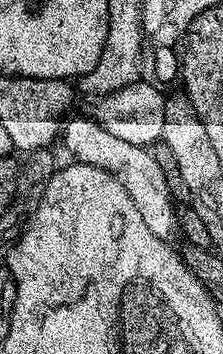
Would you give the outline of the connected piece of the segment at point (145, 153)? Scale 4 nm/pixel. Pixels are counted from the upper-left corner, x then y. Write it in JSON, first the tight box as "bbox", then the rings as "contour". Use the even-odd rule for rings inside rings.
{"bbox":[59,115,179,241],"contour":[[[70,115],[59,128],[60,143],[65,143],[66,150],[73,155],[70,157],[76,163],[95,166],[112,174],[127,190],[127,194],[131,194],[131,202],[135,202],[135,210],[139,210],[147,230],[151,230],[155,238],[172,241],[172,236],[176,237],[179,232],[177,208],[172,194],[169,193],[167,178],[163,178],[163,170],[159,162],[155,162],[152,151],[148,147],[140,148],[131,142],[123,142],[123,138],[115,138],[115,134],[98,124],[96,119],[87,120],[83,116],[72,116]]]}

